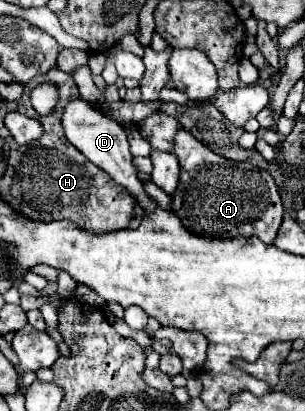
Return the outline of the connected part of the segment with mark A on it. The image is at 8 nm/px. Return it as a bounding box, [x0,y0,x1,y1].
[173,128,283,244]

